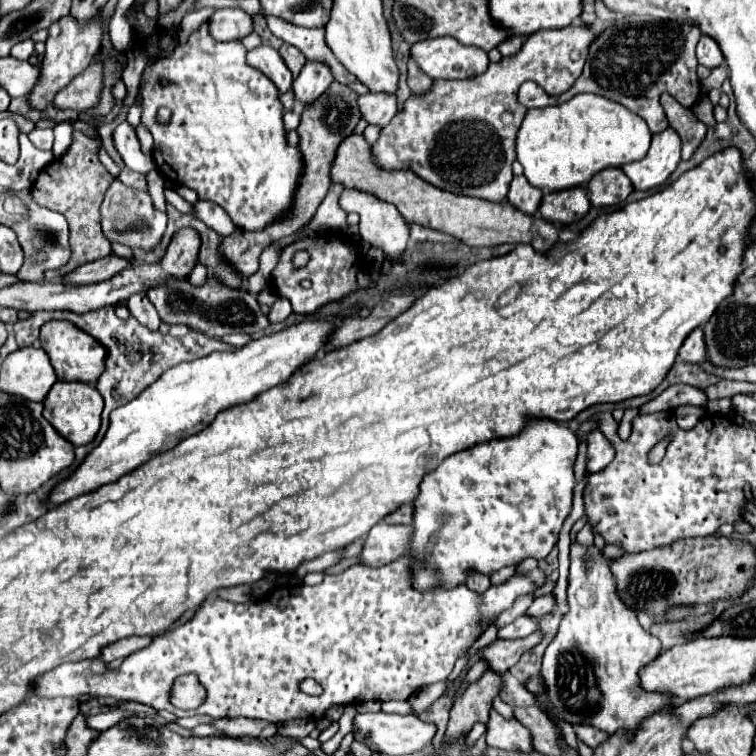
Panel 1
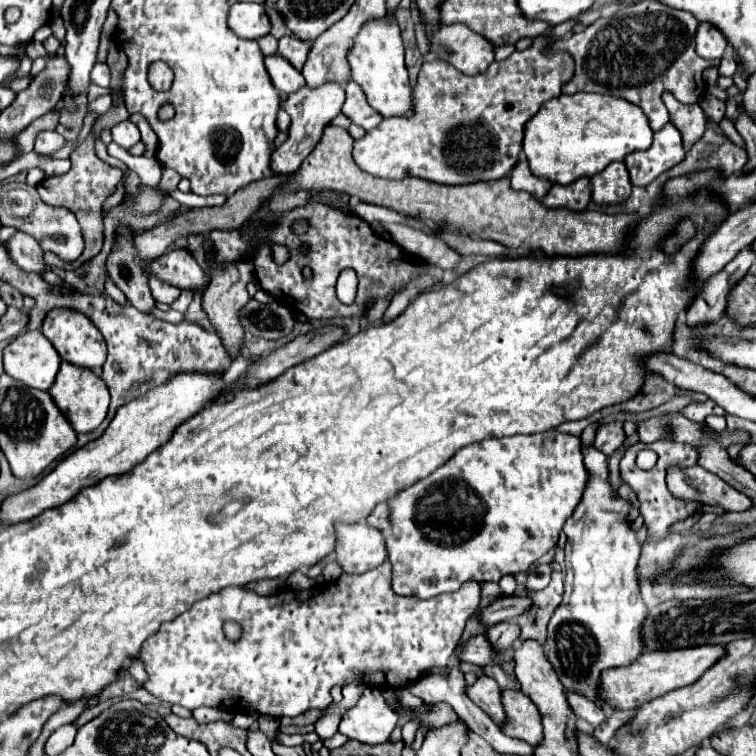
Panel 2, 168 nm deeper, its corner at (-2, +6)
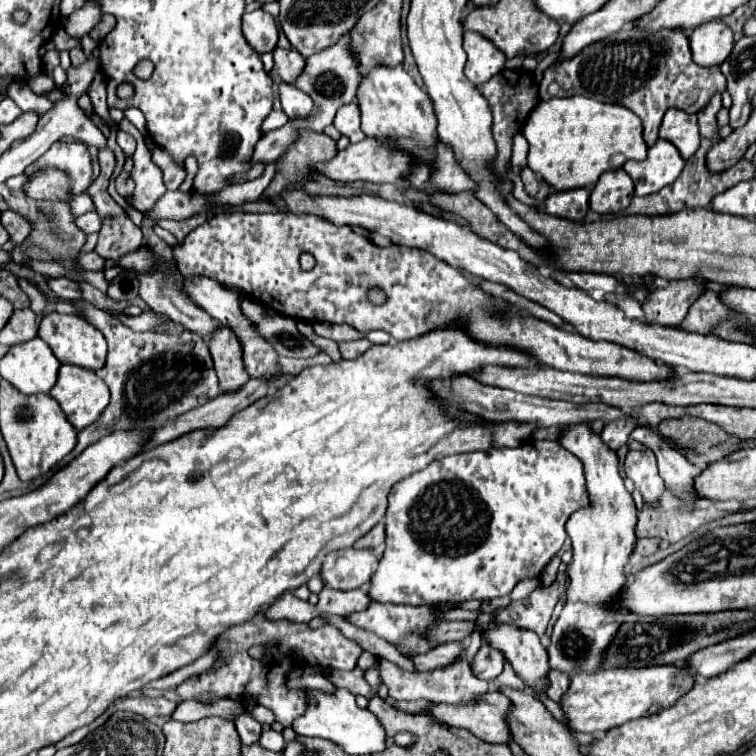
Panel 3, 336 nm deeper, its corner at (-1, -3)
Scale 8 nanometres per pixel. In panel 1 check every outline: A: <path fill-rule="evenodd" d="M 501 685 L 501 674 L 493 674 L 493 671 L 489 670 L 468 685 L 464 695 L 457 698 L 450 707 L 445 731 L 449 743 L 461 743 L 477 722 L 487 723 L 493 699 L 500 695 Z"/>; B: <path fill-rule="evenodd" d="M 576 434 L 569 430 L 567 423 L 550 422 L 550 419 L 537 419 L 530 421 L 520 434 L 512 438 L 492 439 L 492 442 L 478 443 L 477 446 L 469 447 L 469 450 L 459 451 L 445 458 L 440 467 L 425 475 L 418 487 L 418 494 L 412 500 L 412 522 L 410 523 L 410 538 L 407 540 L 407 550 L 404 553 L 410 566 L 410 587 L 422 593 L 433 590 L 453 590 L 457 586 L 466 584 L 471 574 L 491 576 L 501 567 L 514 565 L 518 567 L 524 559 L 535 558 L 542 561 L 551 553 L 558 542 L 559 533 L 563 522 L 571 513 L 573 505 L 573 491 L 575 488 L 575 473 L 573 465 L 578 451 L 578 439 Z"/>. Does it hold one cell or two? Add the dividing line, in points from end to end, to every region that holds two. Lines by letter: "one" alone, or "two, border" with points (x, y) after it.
A: one
B: one

